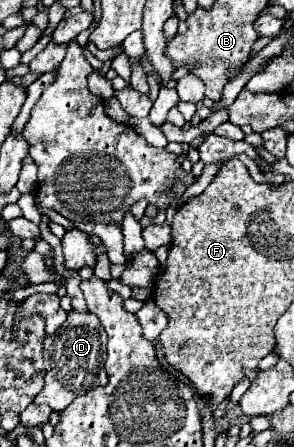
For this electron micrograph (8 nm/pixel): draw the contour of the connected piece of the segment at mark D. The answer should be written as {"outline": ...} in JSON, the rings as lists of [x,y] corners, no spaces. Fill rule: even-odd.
{"outline":[[[76,310],[68,312],[66,322],[44,340],[44,370],[46,370],[46,386],[34,398],[36,404],[48,404],[52,410],[64,410],[78,394],[86,394],[96,386],[104,386],[108,382],[108,374],[104,370],[106,362],[106,332],[94,314],[82,314]]]}

